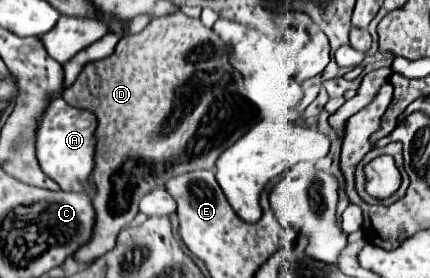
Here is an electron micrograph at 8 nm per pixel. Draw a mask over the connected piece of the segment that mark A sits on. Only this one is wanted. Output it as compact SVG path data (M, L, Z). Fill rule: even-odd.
M51 101L37 131L37 159L47 177L51 177L63 191L83 191L83 179L89 179L95 159L95 115L77 107L69 107L65 101Z

